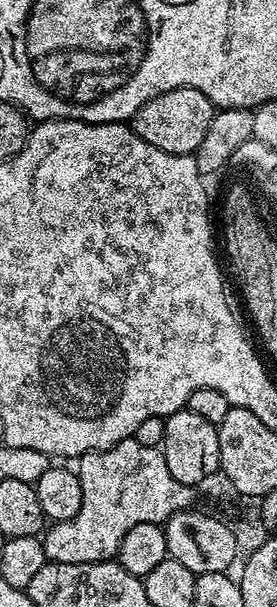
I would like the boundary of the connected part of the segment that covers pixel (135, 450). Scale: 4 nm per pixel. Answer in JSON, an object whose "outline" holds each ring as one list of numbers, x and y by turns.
{"outline":[[134,439,97,453,83,453,78,458,78,472,82,483,82,507,78,515,49,524,42,537,45,558,54,563,113,560,130,527,138,527,138,523,160,525,175,513,193,508,193,486,178,483,170,475,170,467,166,467,159,448,142,447]]}

